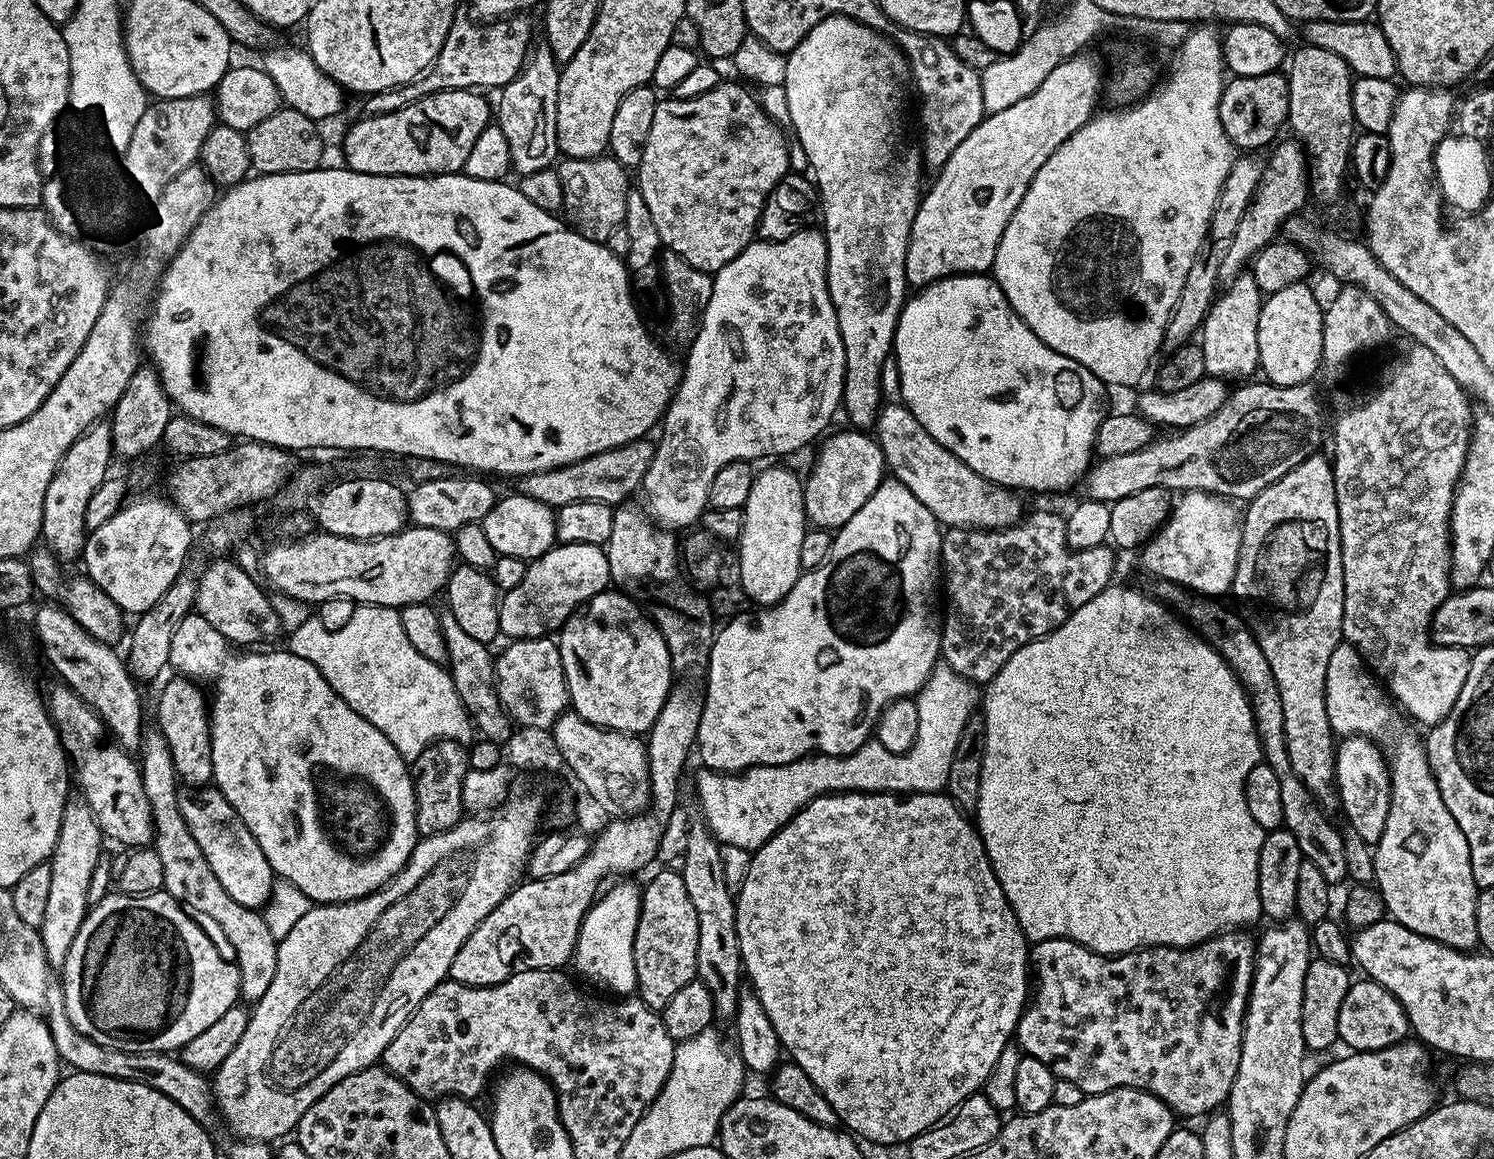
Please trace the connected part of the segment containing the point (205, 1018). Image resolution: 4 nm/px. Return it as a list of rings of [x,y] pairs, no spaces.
[[[163,890],[151,892],[145,896],[109,894],[103,896],[96,904],[91,905],[78,930],[78,935],[75,936],[74,942],[70,942],[70,950],[62,965],[64,1009],[76,1031],[86,1034],[86,1038],[98,1042],[104,1048],[113,1048],[119,1052],[166,1052],[172,1054],[184,1048],[186,1042],[190,1042],[190,1038],[195,1038],[197,1034],[202,1034],[202,1030],[207,1030],[213,1022],[218,1022],[218,1018],[222,1018],[222,1014],[226,1014],[226,1010],[237,1007],[238,1001],[241,999],[240,967],[231,959],[224,960],[223,954],[216,949],[215,942],[191,918],[193,919],[186,911],[185,905]]]

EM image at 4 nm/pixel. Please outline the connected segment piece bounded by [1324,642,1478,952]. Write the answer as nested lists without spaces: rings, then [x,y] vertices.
[[[1342,642],[1334,646],[1330,662],[1326,662],[1324,693],[1328,721],[1337,737],[1367,736],[1373,742],[1385,740],[1392,747],[1386,752],[1388,771],[1392,777],[1386,830],[1382,830],[1382,838],[1376,843],[1372,853],[1376,872],[1374,884],[1380,890],[1387,915],[1402,926],[1406,926],[1406,930],[1414,930],[1414,934],[1422,934],[1434,942],[1442,942],[1460,952],[1475,949],[1478,944],[1476,925],[1478,889],[1470,862],[1470,846],[1466,842],[1466,834],[1458,830],[1458,822],[1450,818],[1450,810],[1446,810],[1446,802],[1442,802],[1442,794],[1438,794],[1438,782],[1428,765],[1428,755],[1424,753],[1421,737],[1409,735],[1408,726],[1404,722],[1405,717],[1397,710],[1389,693],[1364,663],[1353,644]]]

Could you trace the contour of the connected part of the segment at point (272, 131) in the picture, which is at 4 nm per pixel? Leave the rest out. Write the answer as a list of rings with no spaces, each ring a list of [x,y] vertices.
[[[281,106],[270,118],[258,122],[246,134],[252,172],[266,174],[298,174],[306,170],[314,170],[325,163],[324,140],[320,137],[317,121],[306,118],[306,114],[298,114],[298,110]]]

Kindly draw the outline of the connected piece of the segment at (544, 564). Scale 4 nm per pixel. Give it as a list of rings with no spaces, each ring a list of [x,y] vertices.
[[[578,542],[577,544],[557,543],[546,554],[531,561],[526,570],[526,578],[514,586],[514,590],[503,593],[500,598],[500,631],[509,641],[538,638],[555,633],[581,606],[587,605],[599,592],[609,587],[612,575],[607,551],[601,545]]]

